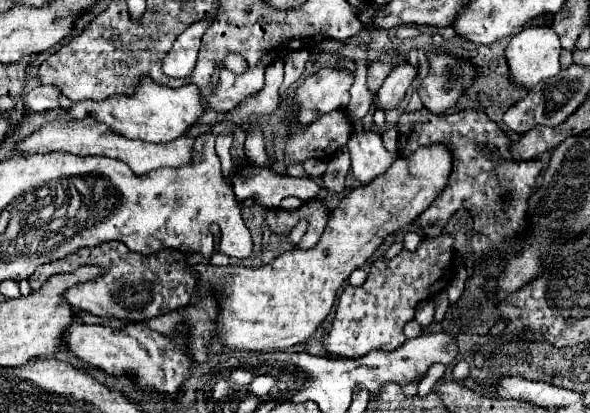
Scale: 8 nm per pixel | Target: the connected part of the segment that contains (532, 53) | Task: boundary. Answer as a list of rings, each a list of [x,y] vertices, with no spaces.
[[[526,26],[522,32],[512,36],[512,40],[506,46],[506,62],[510,68],[510,82],[514,82],[520,88],[534,88],[538,82],[552,78],[560,72],[560,42],[552,28],[548,26]]]

